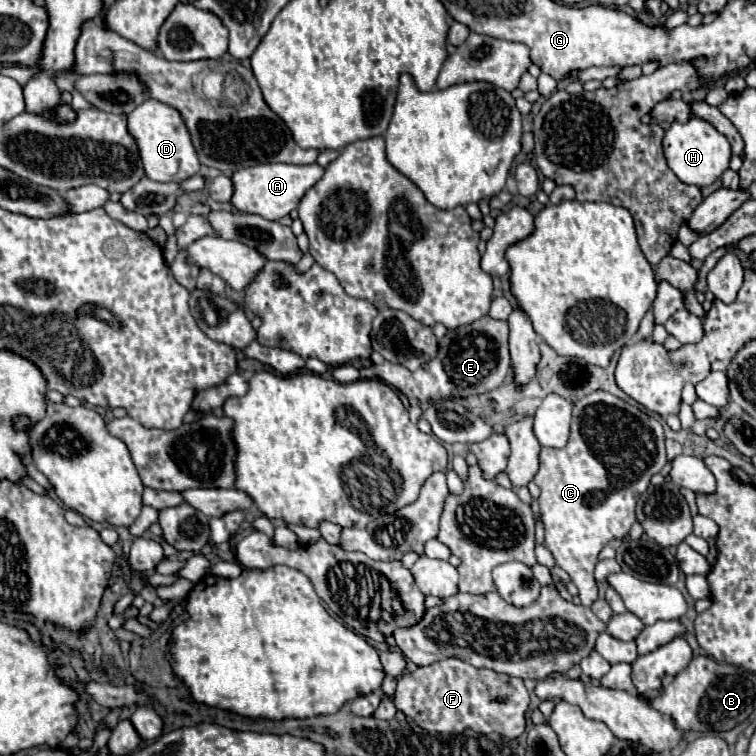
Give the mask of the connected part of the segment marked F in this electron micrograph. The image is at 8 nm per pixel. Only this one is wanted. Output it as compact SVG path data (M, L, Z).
M447 658L403 674L397 682L393 702L399 712L429 732L461 734L471 728L479 734L497 732L505 738L517 738L525 732L529 692L521 678L473 668L459 658Z

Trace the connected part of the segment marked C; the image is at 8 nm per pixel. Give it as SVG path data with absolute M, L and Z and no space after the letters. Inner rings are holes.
M595 390L593 394L587 394L579 402L575 402L567 446L561 450L541 448L539 462L541 466L535 476L535 484L541 490L539 506L545 526L545 546L551 550L555 564L571 576L573 584L579 590L581 604L591 606L597 598L597 582L593 578L593 570L599 550L609 540L627 536L631 524L635 522L637 498L647 490L651 476L667 464L663 428L647 412L623 402L621 398L605 390Z

